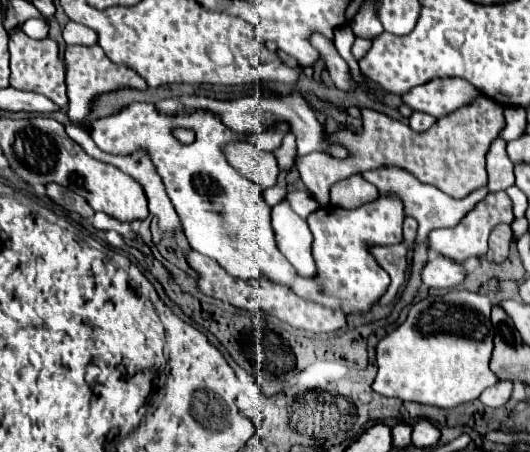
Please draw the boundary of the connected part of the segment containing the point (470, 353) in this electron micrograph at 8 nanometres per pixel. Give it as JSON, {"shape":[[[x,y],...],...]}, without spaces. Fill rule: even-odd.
{"shape":[[[449,289],[433,299],[411,305],[405,323],[383,337],[377,345],[379,373],[373,391],[385,397],[399,397],[443,409],[477,399],[483,389],[499,379],[489,369],[493,351],[493,325],[489,319],[491,301],[481,293]]]}

